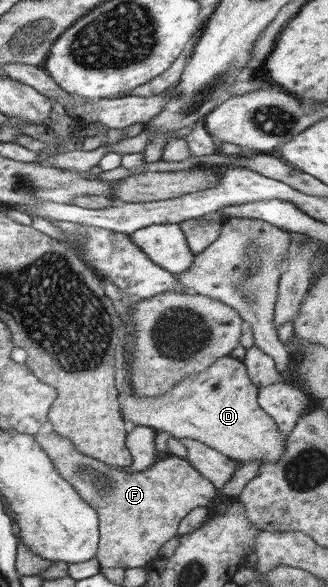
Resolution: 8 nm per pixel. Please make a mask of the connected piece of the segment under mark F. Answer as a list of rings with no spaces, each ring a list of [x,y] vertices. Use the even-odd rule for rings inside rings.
[[[56,431],[35,435],[51,455],[63,477],[80,491],[83,499],[100,515],[100,548],[102,568],[143,568],[161,558],[159,551],[167,541],[178,536],[183,522],[195,509],[209,507],[221,495],[216,485],[188,459],[171,456],[159,460],[147,471],[129,472],[127,467],[111,466],[91,455],[85,455],[69,439]]]

